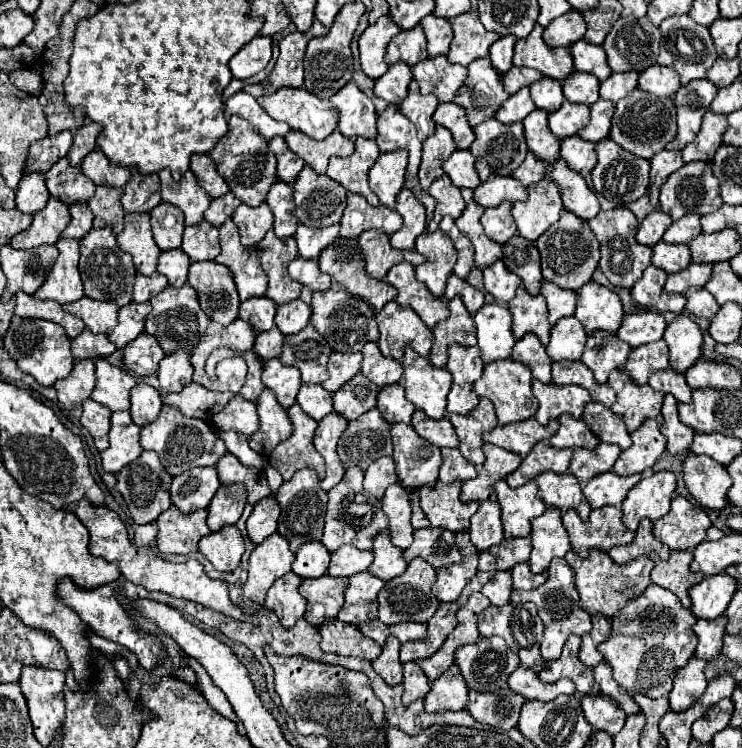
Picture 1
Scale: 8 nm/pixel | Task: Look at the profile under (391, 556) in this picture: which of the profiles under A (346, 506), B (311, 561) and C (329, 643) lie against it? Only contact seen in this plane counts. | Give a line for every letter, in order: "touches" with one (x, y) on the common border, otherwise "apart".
A: touches (376, 536)
B: apart
C: apart

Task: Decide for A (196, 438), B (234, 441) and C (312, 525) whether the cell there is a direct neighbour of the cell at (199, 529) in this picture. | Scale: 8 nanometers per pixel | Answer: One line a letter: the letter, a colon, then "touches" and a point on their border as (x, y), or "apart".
A: apart
B: apart
C: apart

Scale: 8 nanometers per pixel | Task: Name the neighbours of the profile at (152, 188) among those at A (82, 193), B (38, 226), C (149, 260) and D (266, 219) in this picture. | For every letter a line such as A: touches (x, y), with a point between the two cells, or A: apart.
A: apart
B: apart
C: touches (137, 211)
D: apart

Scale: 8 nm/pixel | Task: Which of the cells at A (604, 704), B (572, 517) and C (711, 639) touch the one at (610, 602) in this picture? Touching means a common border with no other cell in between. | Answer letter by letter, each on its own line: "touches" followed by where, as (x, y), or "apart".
A: apart
B: touches (588, 552)
C: apart

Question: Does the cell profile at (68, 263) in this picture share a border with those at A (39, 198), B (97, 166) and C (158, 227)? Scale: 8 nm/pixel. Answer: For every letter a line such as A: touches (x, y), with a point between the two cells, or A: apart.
A: apart
B: apart
C: apart

